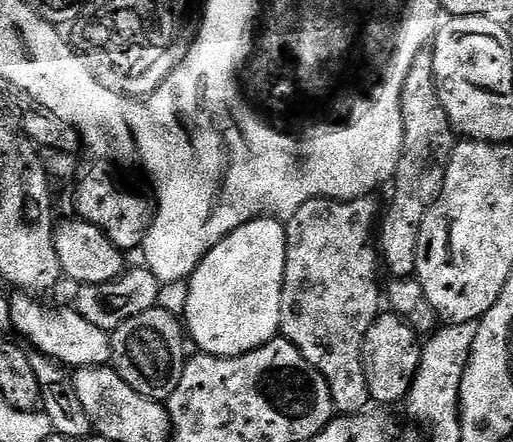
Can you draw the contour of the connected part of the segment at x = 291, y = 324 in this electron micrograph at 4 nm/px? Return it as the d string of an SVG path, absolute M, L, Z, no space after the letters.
M359 196L357 200L311 200L306 202L286 221L286 270L284 271L284 285L282 286L282 306L280 307L280 332L283 339L288 340L326 378L332 395L332 406L340 414L359 414L369 407L370 397L366 386L366 370L364 369L364 339L375 322L377 316L381 315L380 298L382 302L382 284L376 281L376 264L378 268L378 248L374 243L374 233L378 228L378 216L376 220L376 204L373 197Z

